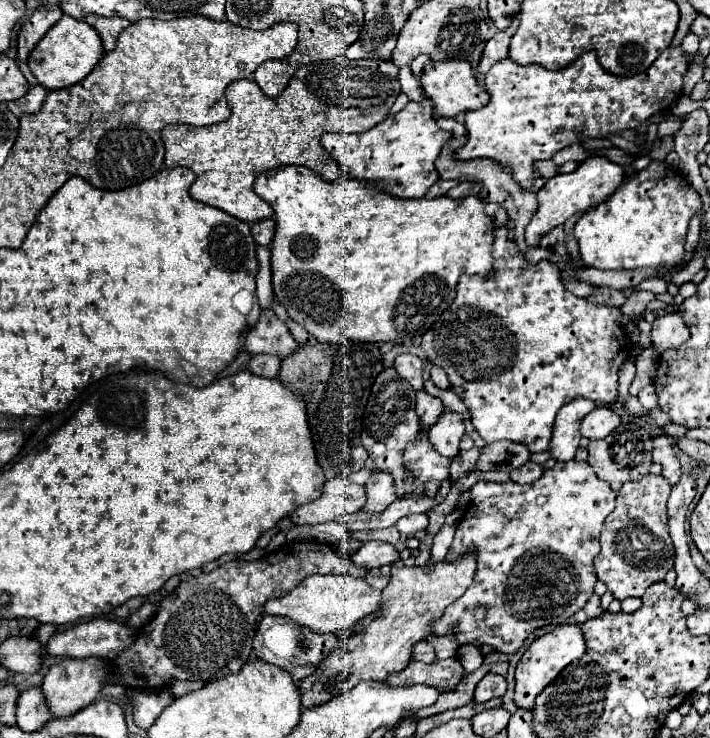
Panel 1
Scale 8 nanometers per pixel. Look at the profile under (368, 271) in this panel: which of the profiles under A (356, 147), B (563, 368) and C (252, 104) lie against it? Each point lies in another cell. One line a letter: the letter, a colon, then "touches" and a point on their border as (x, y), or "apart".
A: touches (381, 189)
B: touches (438, 318)
C: touches (286, 165)

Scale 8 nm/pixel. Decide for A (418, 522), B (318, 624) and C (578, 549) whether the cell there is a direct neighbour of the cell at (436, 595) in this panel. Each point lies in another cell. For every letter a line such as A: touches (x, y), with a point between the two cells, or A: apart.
A: apart
B: touches (373, 613)
C: touches (463, 593)

